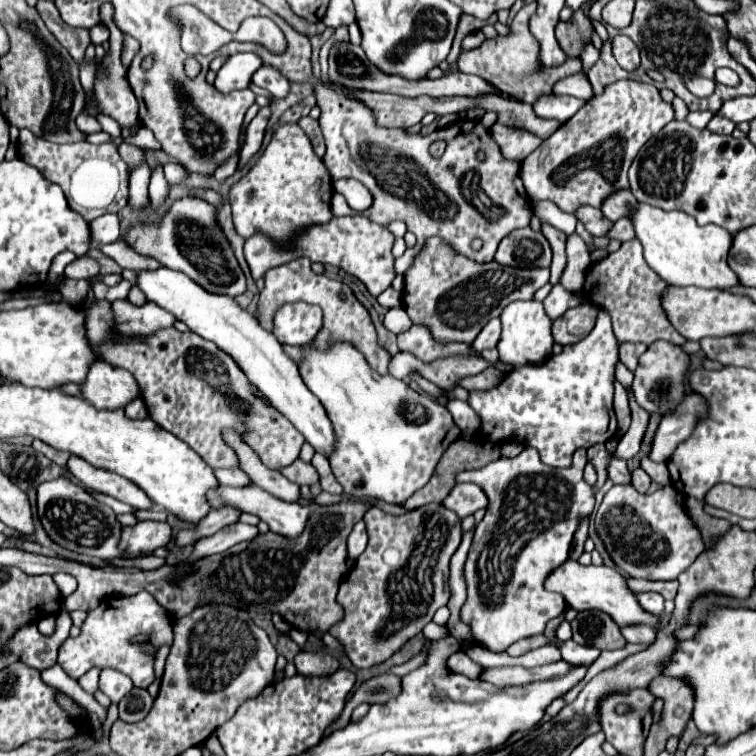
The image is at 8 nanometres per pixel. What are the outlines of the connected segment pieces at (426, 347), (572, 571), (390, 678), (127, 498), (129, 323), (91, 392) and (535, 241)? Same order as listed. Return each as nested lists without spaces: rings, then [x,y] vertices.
[[[412,325],[404,335],[398,335],[398,347],[402,351],[408,351],[412,355],[416,355],[418,359],[422,359],[424,363],[430,363],[438,357],[450,357],[456,353],[472,353],[470,345],[462,345],[462,343],[436,343],[430,335],[426,327],[420,325]]]
[[[568,559],[564,565],[556,567],[546,579],[544,579],[544,589],[552,591],[552,593],[560,593],[564,597],[564,601],[568,603],[570,609],[574,611],[584,611],[584,609],[600,609],[604,613],[608,613],[618,625],[628,625],[628,623],[648,623],[648,625],[656,625],[658,619],[652,615],[646,615],[646,611],[636,603],[636,595],[628,591],[624,577],[608,567],[608,565],[580,565],[574,559]]]
[[[384,673],[384,675],[378,675],[374,679],[368,679],[364,681],[356,693],[352,695],[352,699],[346,703],[344,711],[340,713],[340,717],[324,731],[322,739],[326,739],[330,735],[330,731],[336,731],[336,729],[342,729],[350,723],[350,715],[352,715],[352,709],[358,707],[360,703],[386,703],[388,699],[396,697],[400,693],[400,677],[396,675],[390,675],[390,673]]]
[[[72,455],[68,459],[66,469],[88,489],[110,495],[110,497],[114,497],[122,503],[128,503],[136,509],[150,509],[152,507],[152,501],[132,481],[128,481],[112,471],[92,467],[90,463],[84,463],[84,459],[76,459],[76,455]]]
[[[130,301],[112,303],[116,327],[124,335],[150,335],[162,327],[172,327],[176,321],[174,315],[156,307],[154,303],[146,303],[142,307],[132,305]]]
[[[94,361],[90,365],[86,379],[80,383],[80,391],[82,391],[82,397],[90,405],[94,405],[96,409],[120,409],[120,407],[126,407],[134,397],[140,395],[138,387],[136,387],[136,381],[132,379],[132,375],[126,369],[112,367],[104,361]]]
[[[532,227],[514,229],[500,241],[494,253],[496,263],[510,267],[550,267],[550,259],[550,243]]]

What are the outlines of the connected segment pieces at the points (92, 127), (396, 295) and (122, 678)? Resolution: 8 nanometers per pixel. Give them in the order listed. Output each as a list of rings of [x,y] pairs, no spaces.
[[[80,113],[80,115],[76,117],[76,127],[78,127],[80,131],[84,131],[84,133],[96,133],[96,131],[100,131],[100,123],[98,123],[94,117],[86,115],[86,113]]]
[[[388,287],[386,291],[382,291],[378,295],[378,303],[384,307],[396,307],[400,305],[400,291],[396,291],[394,287]]]
[[[106,667],[100,673],[100,691],[106,693],[112,699],[112,703],[118,703],[126,693],[130,693],[130,689],[132,689],[132,681],[124,673],[112,667]]]

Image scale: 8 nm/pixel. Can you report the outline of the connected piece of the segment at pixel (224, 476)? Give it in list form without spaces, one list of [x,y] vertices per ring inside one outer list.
[[[236,467],[232,469],[214,469],[214,475],[218,479],[220,485],[234,485],[234,487],[244,487],[244,485],[250,485],[250,479]]]

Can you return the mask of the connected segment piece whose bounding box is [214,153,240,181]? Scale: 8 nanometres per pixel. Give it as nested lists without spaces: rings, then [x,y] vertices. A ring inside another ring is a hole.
[[[240,153],[236,155],[236,157],[230,157],[224,165],[220,165],[216,171],[214,171],[214,177],[218,181],[222,181],[222,179],[226,179],[226,177],[230,177],[234,171],[236,171],[236,167],[238,167],[238,161],[240,161]]]

